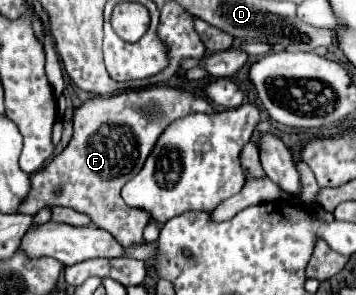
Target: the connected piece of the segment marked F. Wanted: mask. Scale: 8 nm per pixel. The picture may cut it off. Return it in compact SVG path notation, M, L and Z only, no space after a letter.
M167 86L87 100L81 108L75 108L75 130L69 146L33 174L33 196L25 200L21 212L33 216L43 206L63 204L87 214L97 228L111 232L125 248L145 244L143 228L151 216L145 210L129 208L121 198L121 188L143 168L167 126L191 112L215 110L199 92L181 92Z

